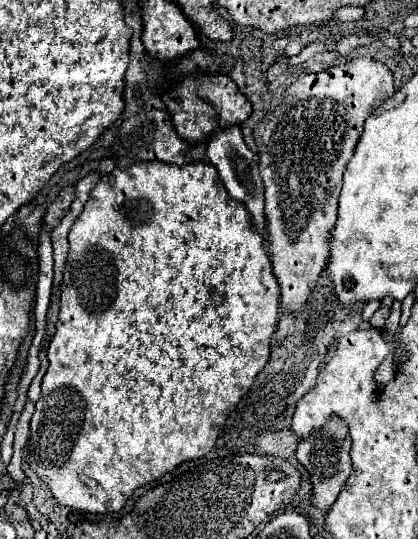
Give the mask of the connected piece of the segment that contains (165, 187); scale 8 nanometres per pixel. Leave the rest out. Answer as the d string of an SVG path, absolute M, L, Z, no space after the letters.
M135 162L129 168L115 168L103 176L91 190L81 216L69 232L69 258L65 264L59 318L49 344L49 368L41 384L41 400L35 404L31 418L31 438L27 462L31 470L51 488L55 500L63 506L83 512L117 512L123 508L131 492L161 474L171 472L185 460L205 456L217 440L217 434L229 412L251 388L255 376L267 364L269 342L279 318L279 284L271 270L271 260L263 246L263 236L251 222L251 214L243 202L229 198L213 164L191 162L185 166L153 162Z

